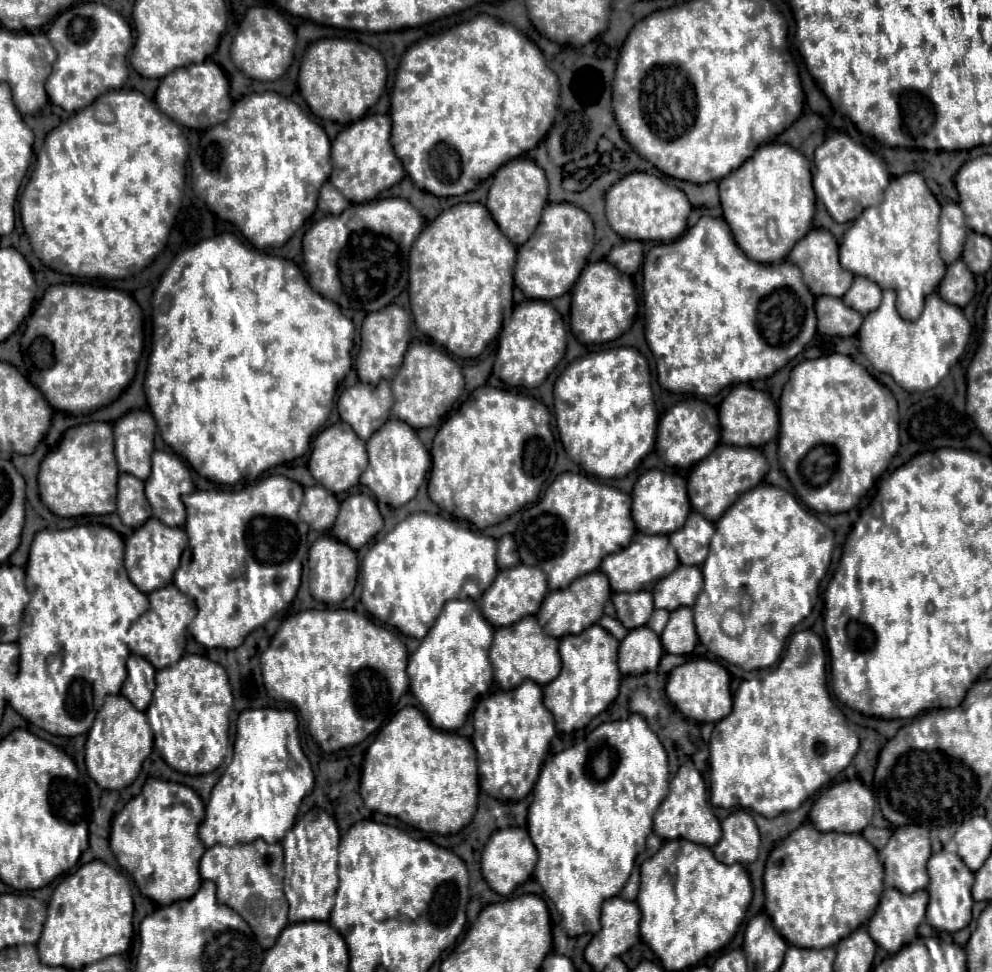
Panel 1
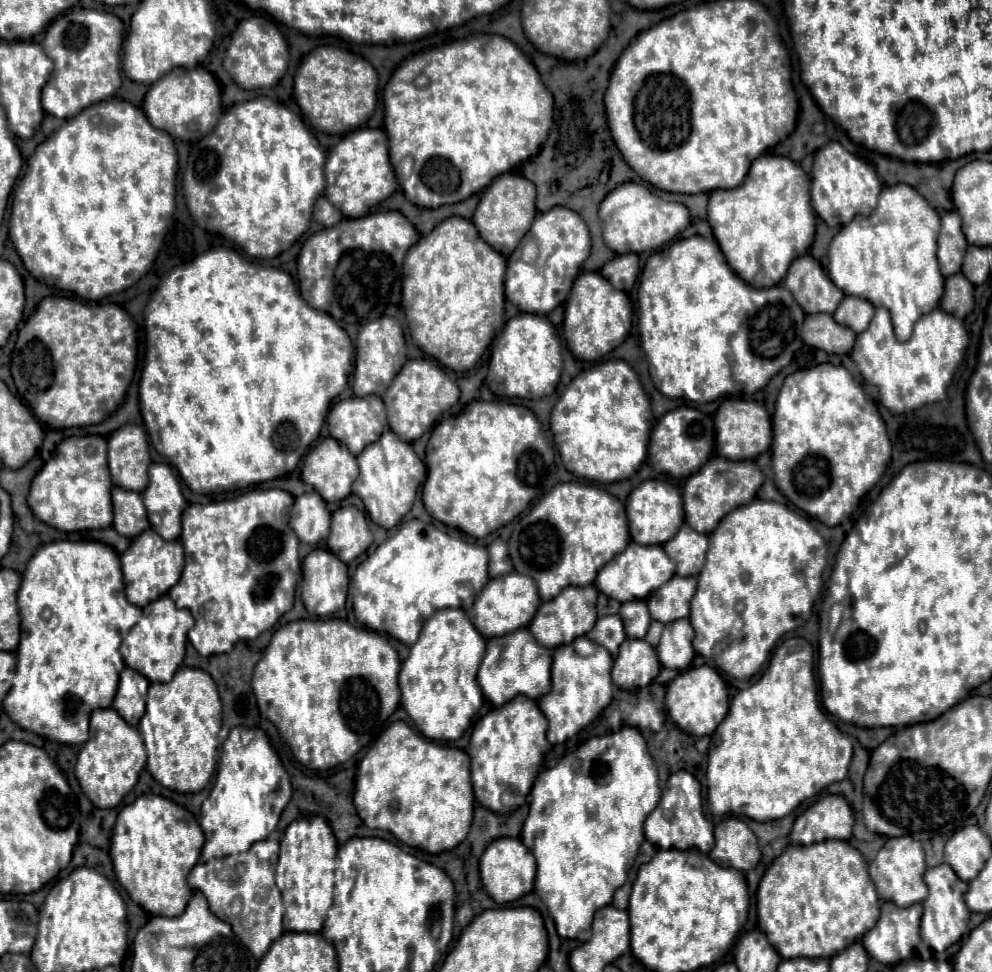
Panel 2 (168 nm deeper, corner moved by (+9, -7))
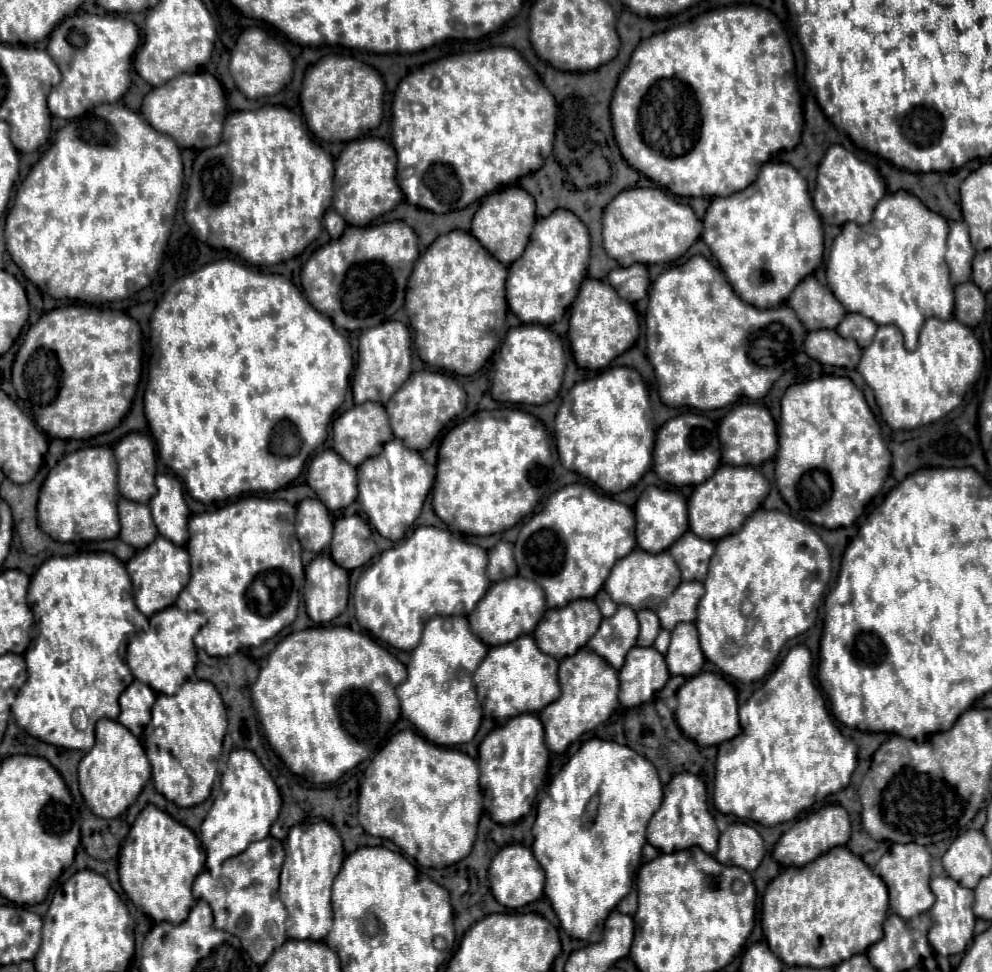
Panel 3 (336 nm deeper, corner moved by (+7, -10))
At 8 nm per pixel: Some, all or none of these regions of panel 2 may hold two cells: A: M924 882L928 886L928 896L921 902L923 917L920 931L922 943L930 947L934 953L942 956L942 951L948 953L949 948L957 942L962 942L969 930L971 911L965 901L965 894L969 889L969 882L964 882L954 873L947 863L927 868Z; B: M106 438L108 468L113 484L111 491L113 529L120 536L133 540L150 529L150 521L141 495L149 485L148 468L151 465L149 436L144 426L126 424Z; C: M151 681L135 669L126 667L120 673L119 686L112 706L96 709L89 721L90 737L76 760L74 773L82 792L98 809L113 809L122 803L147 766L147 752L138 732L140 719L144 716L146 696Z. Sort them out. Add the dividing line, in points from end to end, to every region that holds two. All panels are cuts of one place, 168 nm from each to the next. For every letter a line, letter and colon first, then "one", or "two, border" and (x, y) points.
A: one
B: two, border (113, 486), (119, 486), (140, 494)
C: two, border (111, 708), (129, 724), (137, 728)

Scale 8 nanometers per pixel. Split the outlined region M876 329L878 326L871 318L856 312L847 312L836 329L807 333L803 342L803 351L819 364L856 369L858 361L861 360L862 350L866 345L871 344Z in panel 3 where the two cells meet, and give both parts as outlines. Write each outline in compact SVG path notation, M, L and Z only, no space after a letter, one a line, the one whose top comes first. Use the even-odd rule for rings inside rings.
M847 312L841 323L835 329L844 338L850 338L858 342L860 348L871 344L878 326L866 316L856 312Z
M835 329L810 331L803 342L803 351L819 364L846 369L856 369L862 350L856 340L840 336Z

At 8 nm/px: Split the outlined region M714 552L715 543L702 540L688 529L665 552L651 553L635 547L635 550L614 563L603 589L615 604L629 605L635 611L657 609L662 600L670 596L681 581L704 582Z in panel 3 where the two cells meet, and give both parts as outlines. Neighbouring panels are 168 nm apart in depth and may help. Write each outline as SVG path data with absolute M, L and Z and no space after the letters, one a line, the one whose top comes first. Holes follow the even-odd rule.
M688 529L667 551L674 557L681 573L681 581L704 582L715 552L715 543L702 540Z
M635 547L635 550L614 563L603 584L603 589L615 604L629 605L630 608L638 611L657 609L662 600L670 596L680 583L681 573L675 564L674 557L668 551L651 553Z

